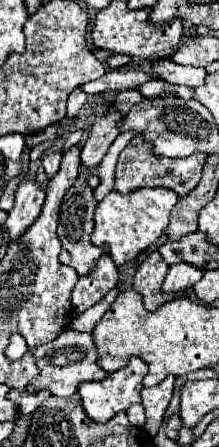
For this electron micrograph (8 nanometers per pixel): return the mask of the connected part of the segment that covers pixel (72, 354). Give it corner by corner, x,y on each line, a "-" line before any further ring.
66,328
60,338
38,346
36,350
32,350
34,358
36,358
36,368
38,368
38,376
30,382
32,390
48,390
54,396
74,396
78,384
88,382
88,380
100,380
106,376
106,372
96,364
98,352
94,346
94,340
88,332
76,332
72,328

